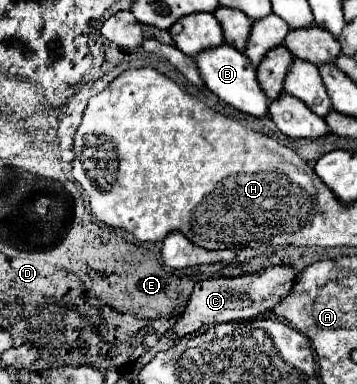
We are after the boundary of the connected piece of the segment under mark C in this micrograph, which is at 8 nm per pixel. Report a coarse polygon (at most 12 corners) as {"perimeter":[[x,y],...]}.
{"perimeter":[[291,266],[199,282],[175,322],[185,336],[271,310]]}

